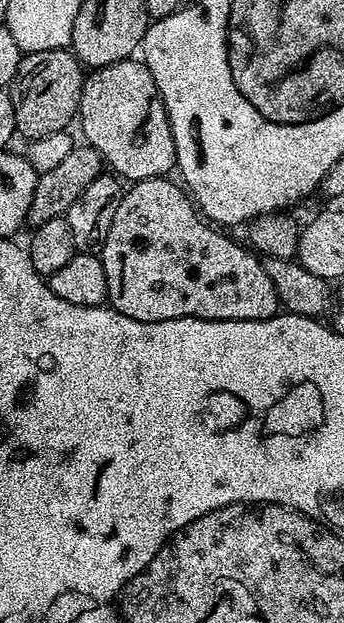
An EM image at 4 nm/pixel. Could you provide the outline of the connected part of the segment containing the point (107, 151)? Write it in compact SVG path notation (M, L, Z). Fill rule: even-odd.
M125 60L109 66L93 69L84 79L80 97L78 126L84 133L83 141L100 153L111 173L129 183L141 182L147 178L163 178L173 173L176 165L176 149L168 123L168 113L156 93L154 76L142 60Z

